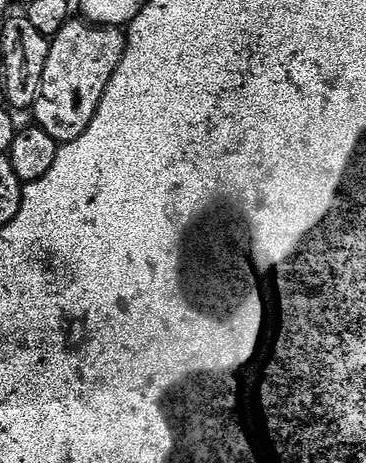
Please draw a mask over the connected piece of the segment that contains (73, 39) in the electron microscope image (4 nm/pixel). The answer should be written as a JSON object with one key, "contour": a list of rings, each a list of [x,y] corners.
{"contour":[[[80,17],[69,19],[68,24],[58,34],[51,36],[48,44],[46,73],[42,73],[42,89],[34,108],[35,126],[50,133],[50,137],[54,137],[60,145],[82,137],[82,133],[90,129],[90,121],[94,121],[98,113],[98,105],[104,99],[110,77],[114,77],[114,69],[118,69],[122,61],[125,42],[126,35],[121,28],[98,27]]]}

